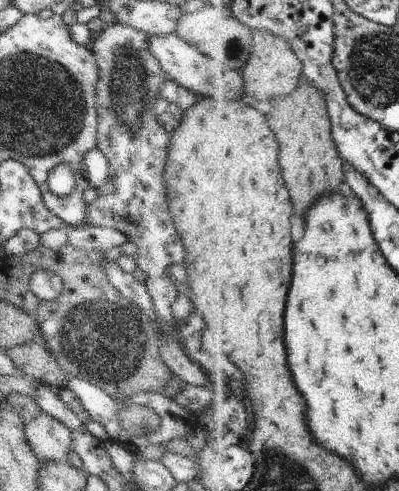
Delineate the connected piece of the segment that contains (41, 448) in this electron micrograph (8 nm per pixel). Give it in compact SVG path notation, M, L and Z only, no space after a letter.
M42 412L24 427L24 432L31 451L41 463L67 461L66 456L74 438L56 418Z

